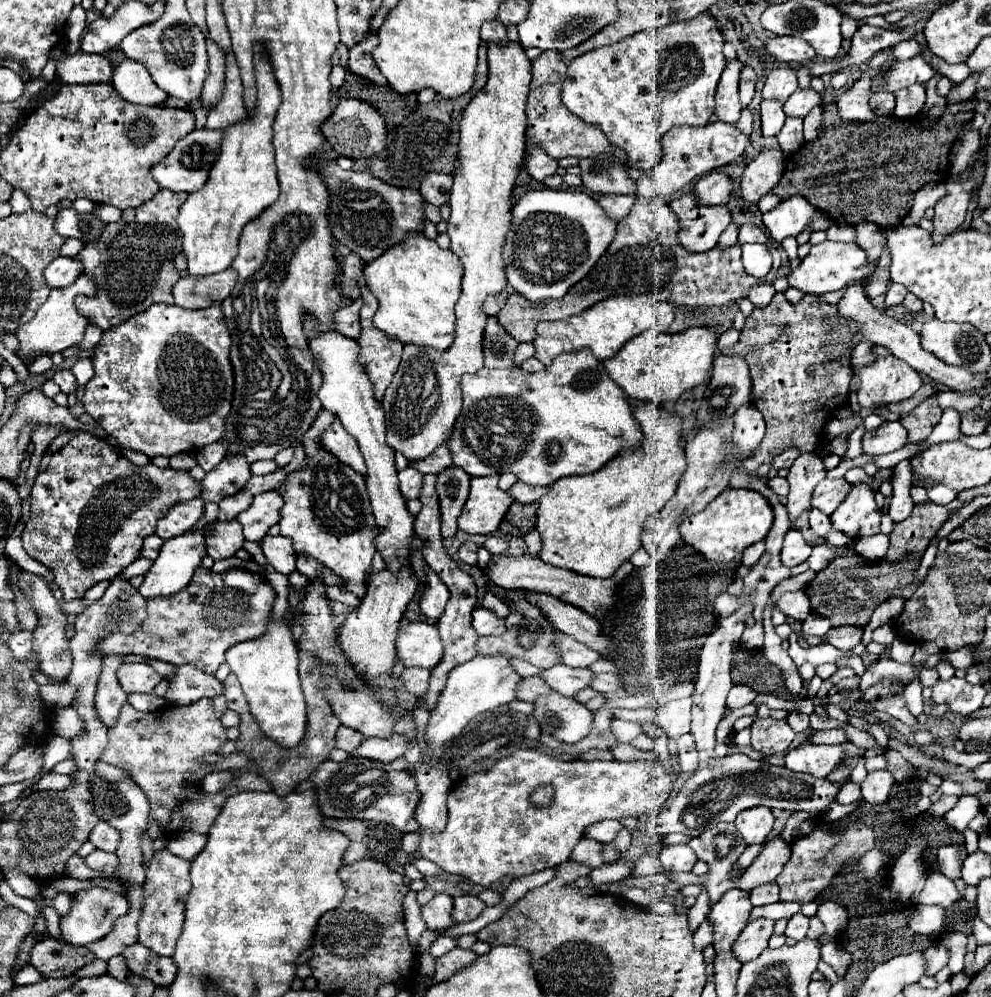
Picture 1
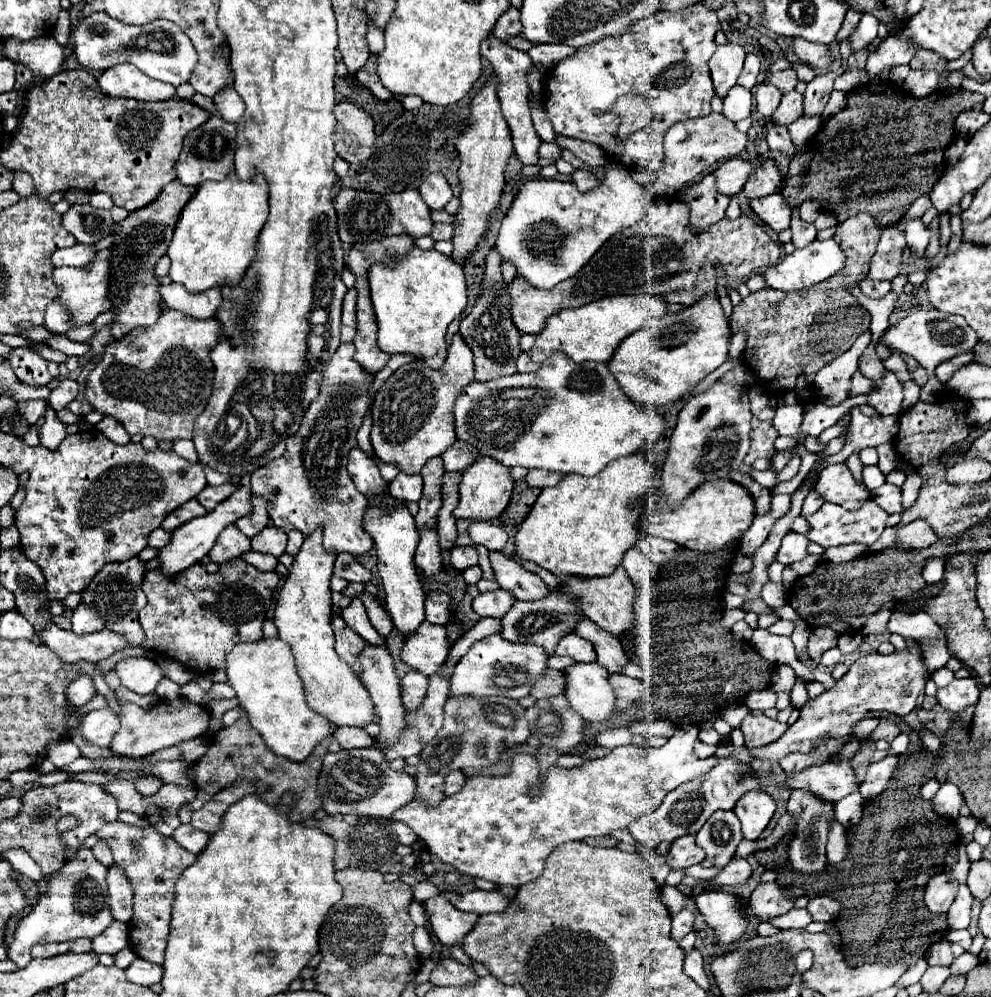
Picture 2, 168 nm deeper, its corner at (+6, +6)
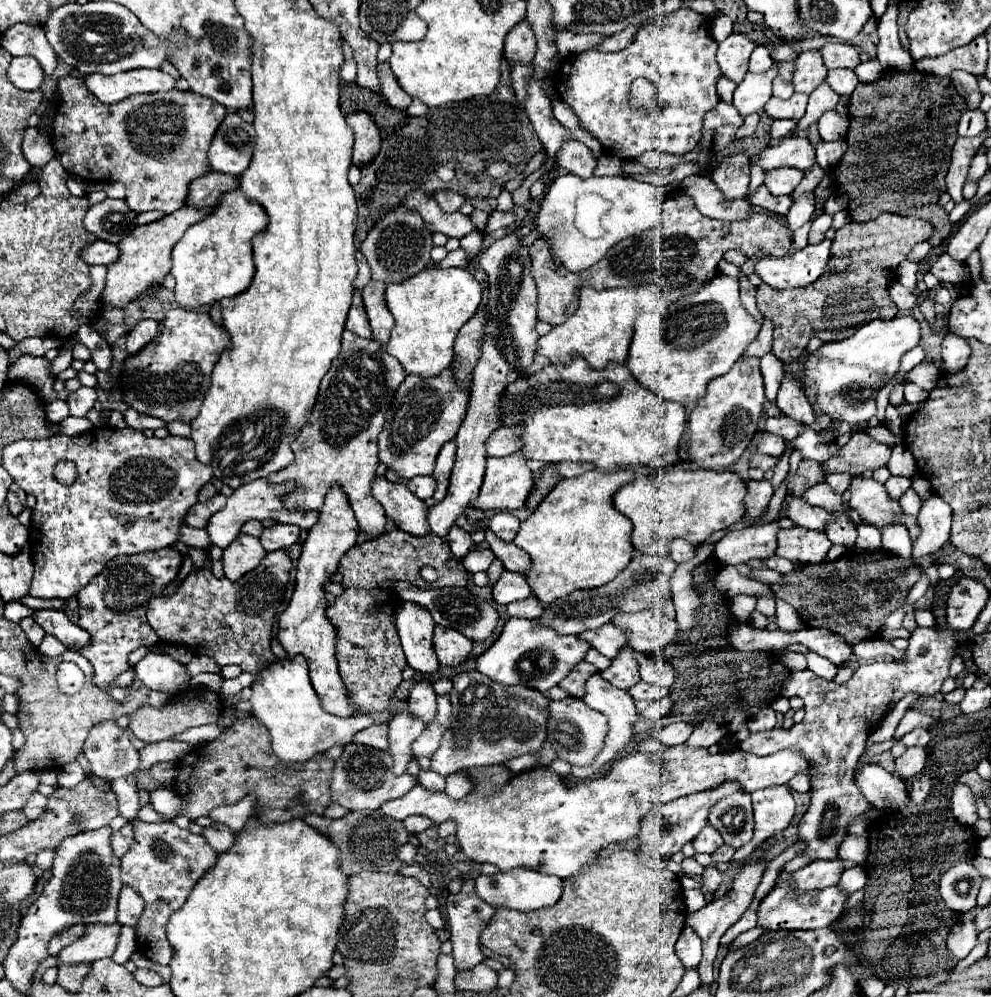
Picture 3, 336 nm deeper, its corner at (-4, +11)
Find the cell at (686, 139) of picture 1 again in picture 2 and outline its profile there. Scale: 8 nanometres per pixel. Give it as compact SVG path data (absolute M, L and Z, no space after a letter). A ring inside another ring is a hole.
M710 113L700 119L684 119L676 123L664 137L664 167L658 169L658 179L648 187L648 191L652 195L674 195L678 189L698 179L698 175L712 171L730 157L736 157L746 147L746 141L748 135L738 131L722 113Z

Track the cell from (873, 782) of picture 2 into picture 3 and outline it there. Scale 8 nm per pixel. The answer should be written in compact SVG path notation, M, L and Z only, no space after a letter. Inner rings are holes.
M908 748L900 758L896 758L894 774L902 780L908 780L924 768L924 762L926 762L926 750L924 748Z

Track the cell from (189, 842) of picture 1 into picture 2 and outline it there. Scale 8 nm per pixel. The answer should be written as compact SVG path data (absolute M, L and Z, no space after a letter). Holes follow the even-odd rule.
M180 825L180 827L172 833L172 837L174 837L184 849L188 849L188 851L192 851L192 853L196 853L196 855L208 845L208 839L210 839L208 833L202 833L202 831L198 831L198 829L194 829L192 825Z

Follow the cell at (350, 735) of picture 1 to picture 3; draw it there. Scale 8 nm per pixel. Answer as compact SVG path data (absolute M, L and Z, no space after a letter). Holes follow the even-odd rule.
M372 724L366 730L360 730L352 742L366 744L378 750L388 750L388 724Z

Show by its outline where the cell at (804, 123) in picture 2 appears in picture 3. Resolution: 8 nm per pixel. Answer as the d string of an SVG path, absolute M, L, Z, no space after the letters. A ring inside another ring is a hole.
M788 136L788 138L782 138L776 146L768 146L764 152L760 152L756 164L762 170L772 170L780 166L808 170L814 164L814 150L808 138Z

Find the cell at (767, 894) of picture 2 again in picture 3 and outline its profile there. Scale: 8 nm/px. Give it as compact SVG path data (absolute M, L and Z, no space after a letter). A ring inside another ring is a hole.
M816 860L792 874L790 888L794 892L810 892L810 890L822 890L828 886L836 886L840 880L844 866L842 862L826 862L826 860Z

